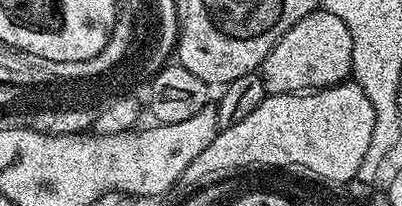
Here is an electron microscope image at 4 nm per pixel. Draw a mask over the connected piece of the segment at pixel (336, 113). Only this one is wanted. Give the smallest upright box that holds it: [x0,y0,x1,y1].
[182,80,374,187]

